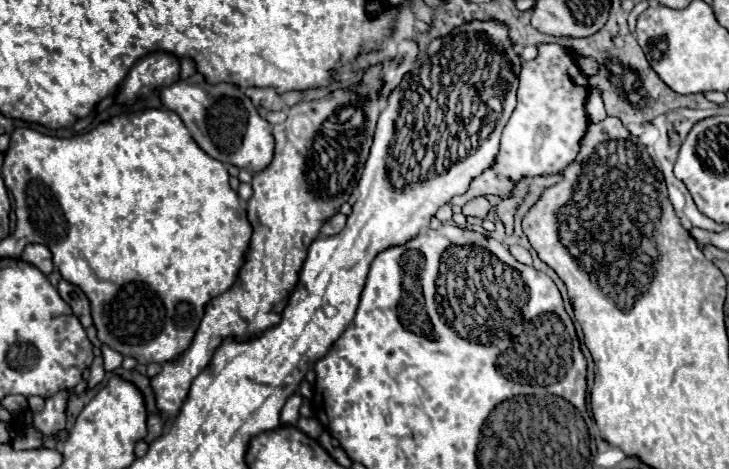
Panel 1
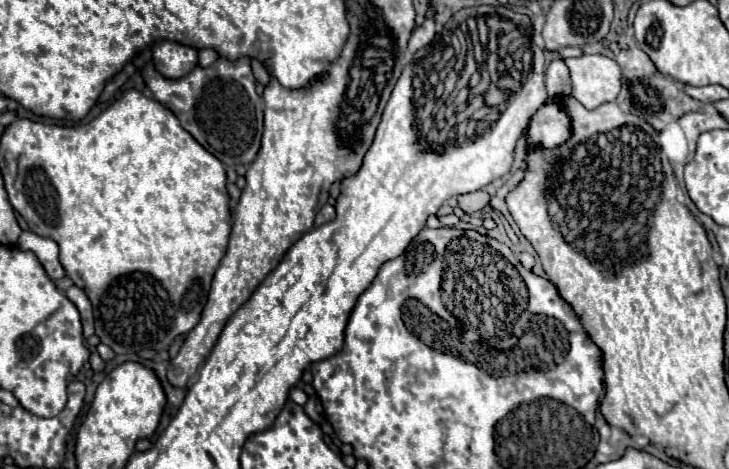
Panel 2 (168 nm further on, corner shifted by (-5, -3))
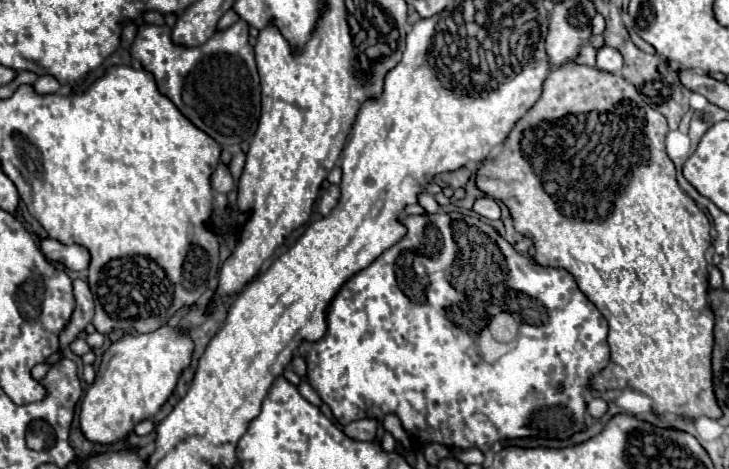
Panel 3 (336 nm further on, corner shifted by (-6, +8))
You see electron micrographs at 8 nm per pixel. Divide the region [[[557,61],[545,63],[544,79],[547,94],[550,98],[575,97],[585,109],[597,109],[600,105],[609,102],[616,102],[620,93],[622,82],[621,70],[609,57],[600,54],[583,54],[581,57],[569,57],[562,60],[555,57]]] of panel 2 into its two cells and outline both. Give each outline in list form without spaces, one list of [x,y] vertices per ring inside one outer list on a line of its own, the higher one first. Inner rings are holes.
[[[600,54],[569,57],[564,62],[570,72],[570,96],[585,109],[597,109],[605,103],[616,102],[622,86],[622,73],[616,62]]]
[[[558,56],[555,58],[557,61],[545,63],[544,79],[547,94],[550,98],[566,97],[572,90],[569,68],[562,58]]]

